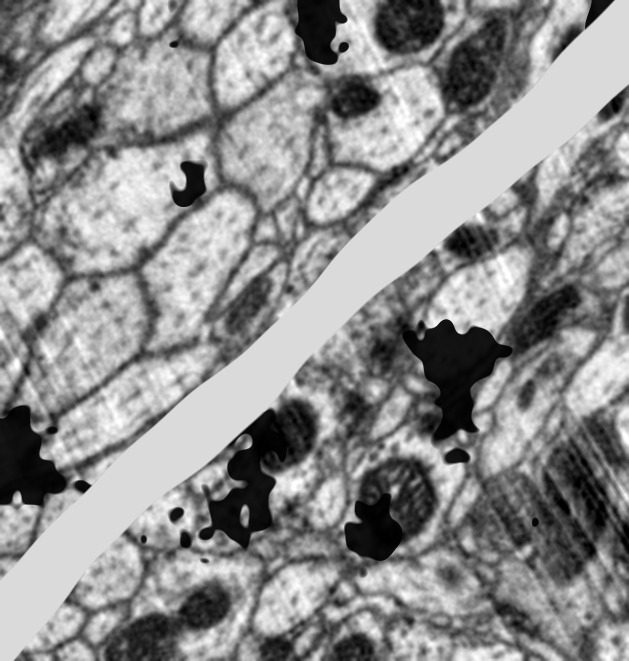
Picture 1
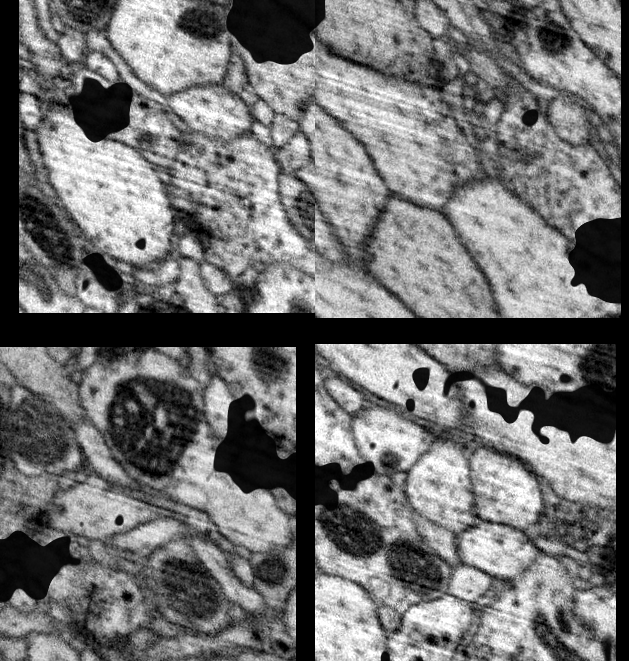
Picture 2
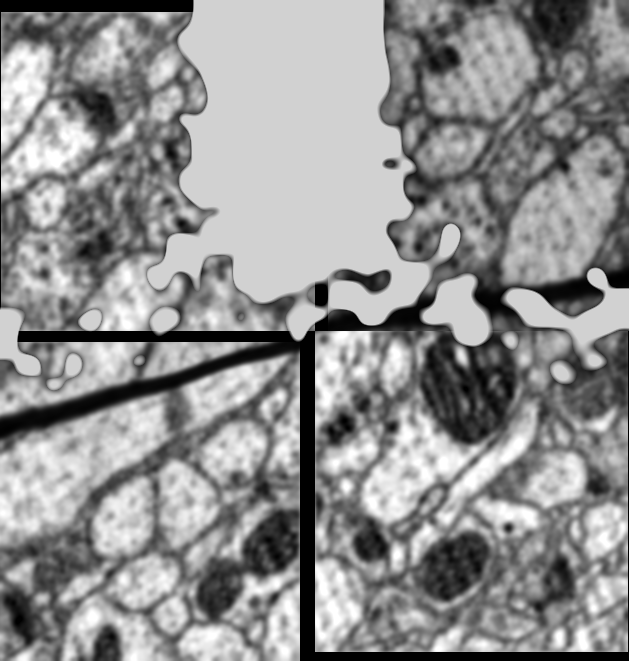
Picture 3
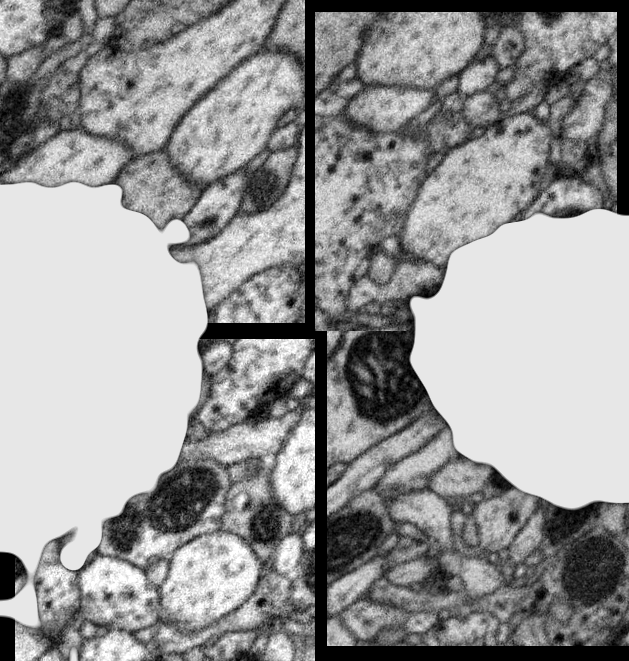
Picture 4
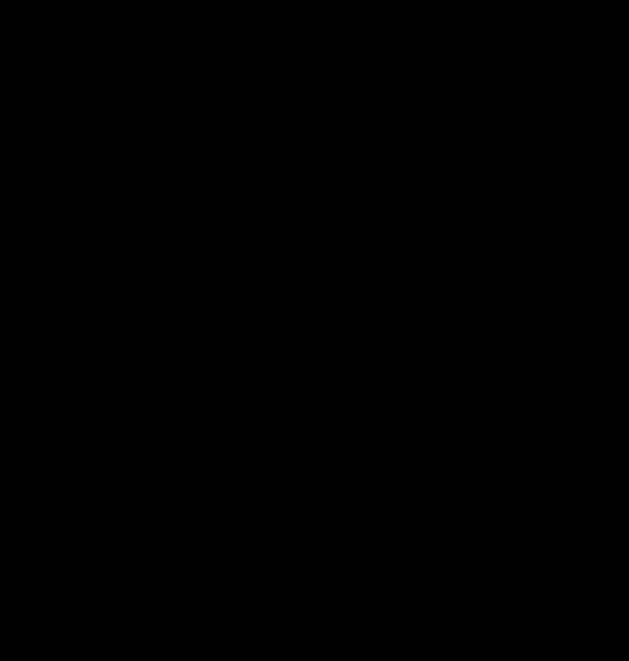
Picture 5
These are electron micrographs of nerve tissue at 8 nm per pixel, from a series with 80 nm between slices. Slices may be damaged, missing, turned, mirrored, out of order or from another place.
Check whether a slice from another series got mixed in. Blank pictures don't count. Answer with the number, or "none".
none

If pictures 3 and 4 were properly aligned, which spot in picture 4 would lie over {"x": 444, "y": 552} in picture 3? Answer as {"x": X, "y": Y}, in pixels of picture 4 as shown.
{"x": 336, "y": 525}

